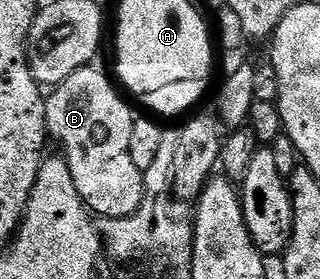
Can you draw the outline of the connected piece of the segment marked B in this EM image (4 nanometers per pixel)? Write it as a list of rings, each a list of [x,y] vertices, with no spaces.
[[[94,67],[76,70],[76,74],[60,82],[51,91],[54,93],[46,96],[46,131],[49,139],[53,143],[55,140],[62,147],[59,148],[61,155],[68,162],[68,170],[72,170],[72,182],[76,182],[76,190],[82,203],[95,217],[106,216],[107,221],[123,220],[140,210],[146,193],[145,175],[136,166],[136,162],[132,162],[132,126],[136,112],[126,105],[127,97],[119,91],[115,81],[110,81],[100,69]]]

